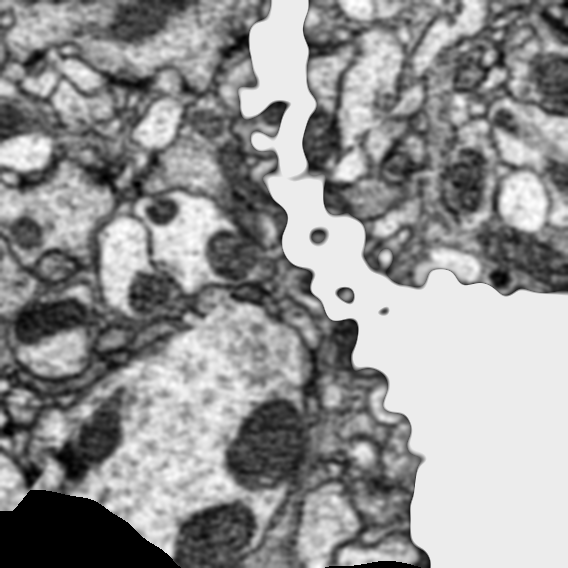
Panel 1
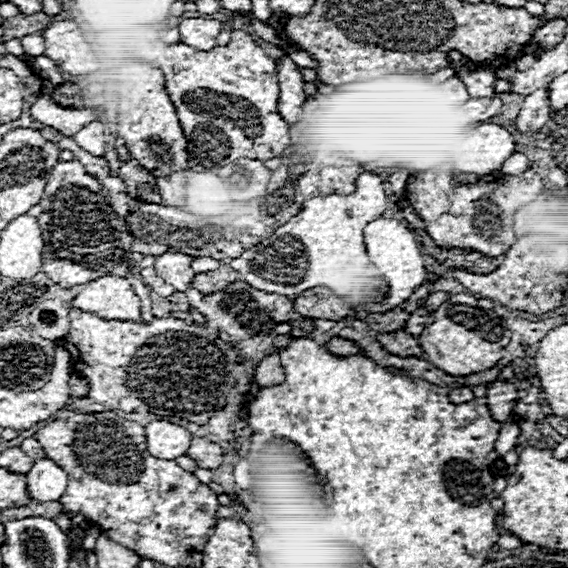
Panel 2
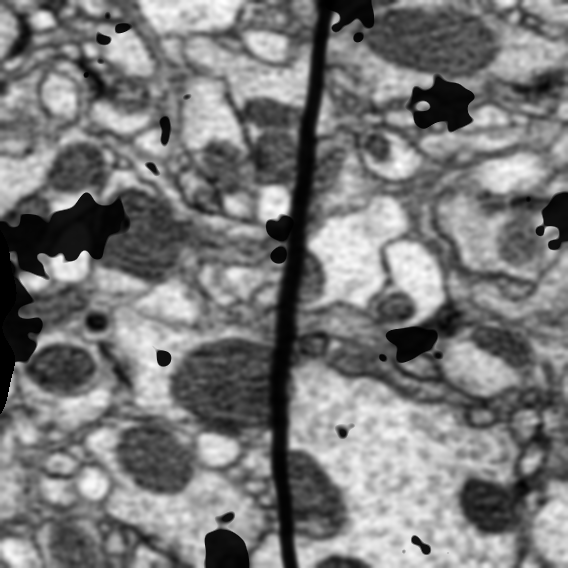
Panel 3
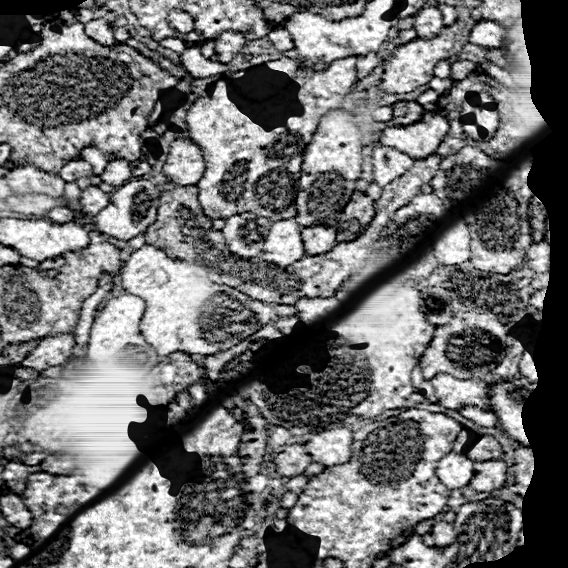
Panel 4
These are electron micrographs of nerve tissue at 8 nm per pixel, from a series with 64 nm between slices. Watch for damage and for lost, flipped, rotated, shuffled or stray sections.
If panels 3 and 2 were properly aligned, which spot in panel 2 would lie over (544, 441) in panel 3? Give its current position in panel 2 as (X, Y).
(521, 414)

